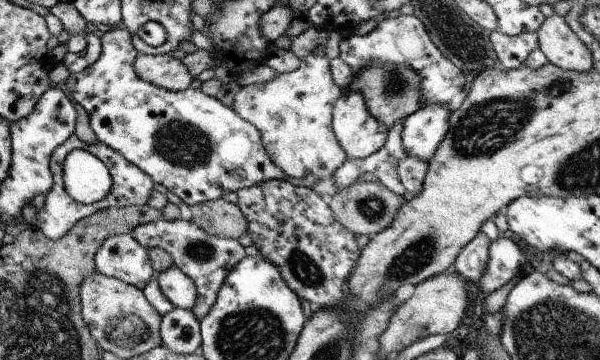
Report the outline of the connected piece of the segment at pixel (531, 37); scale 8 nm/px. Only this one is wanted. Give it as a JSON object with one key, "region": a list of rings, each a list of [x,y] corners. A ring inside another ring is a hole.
{"region":[[[498,31],[490,34],[490,41],[499,59],[499,66],[506,70],[521,67],[526,57],[538,49],[537,32],[522,32],[515,36],[509,36]]]}

